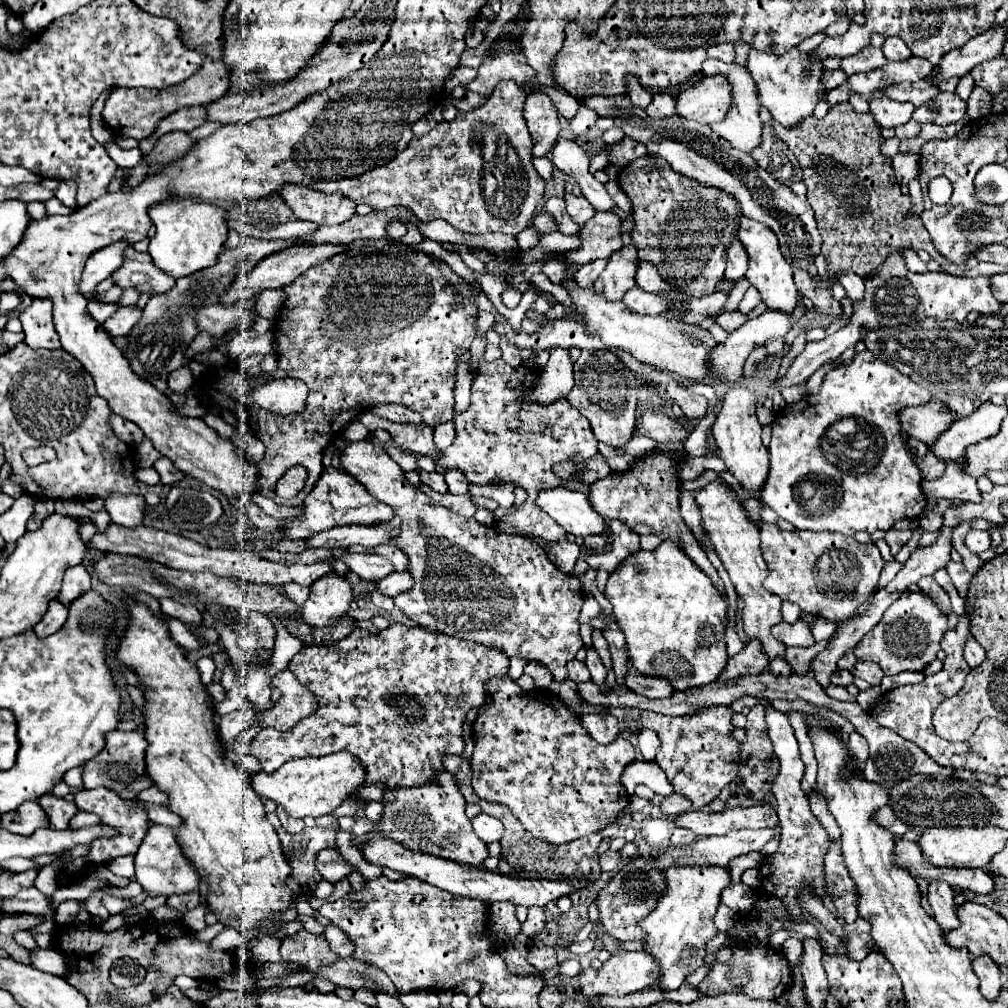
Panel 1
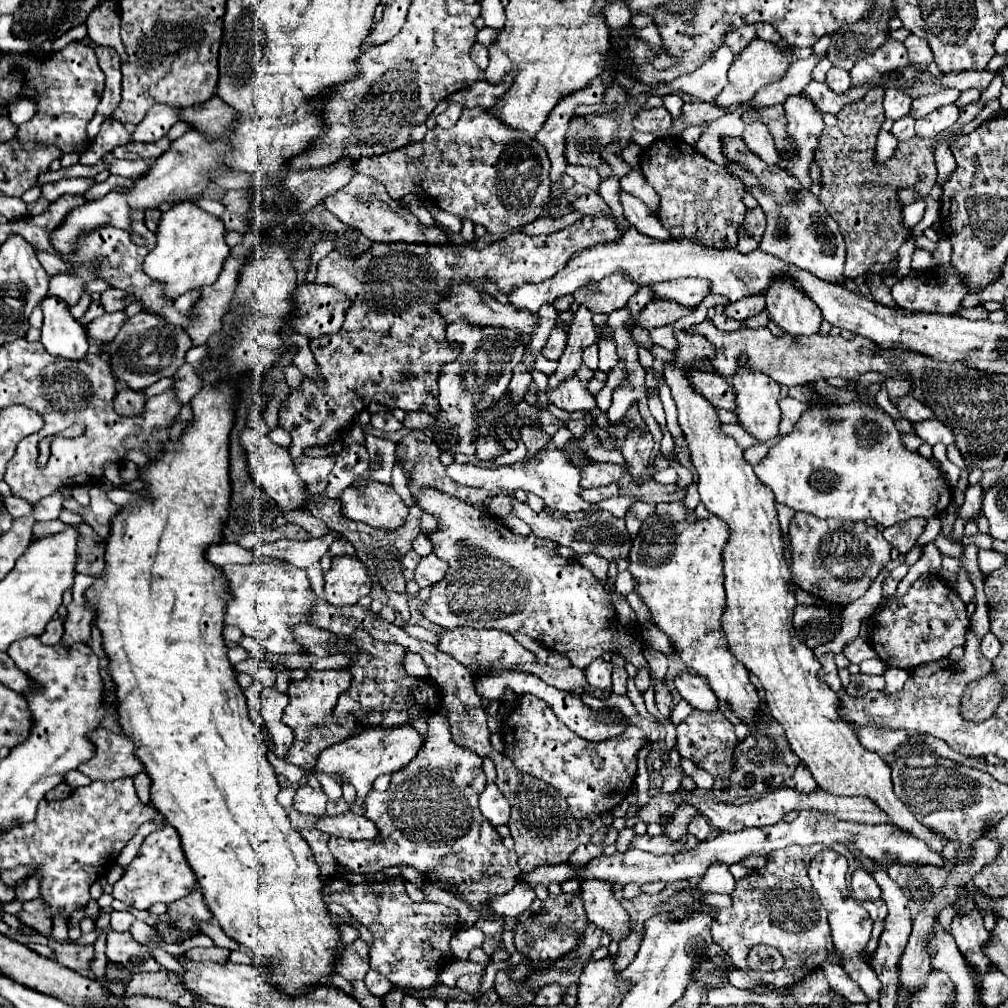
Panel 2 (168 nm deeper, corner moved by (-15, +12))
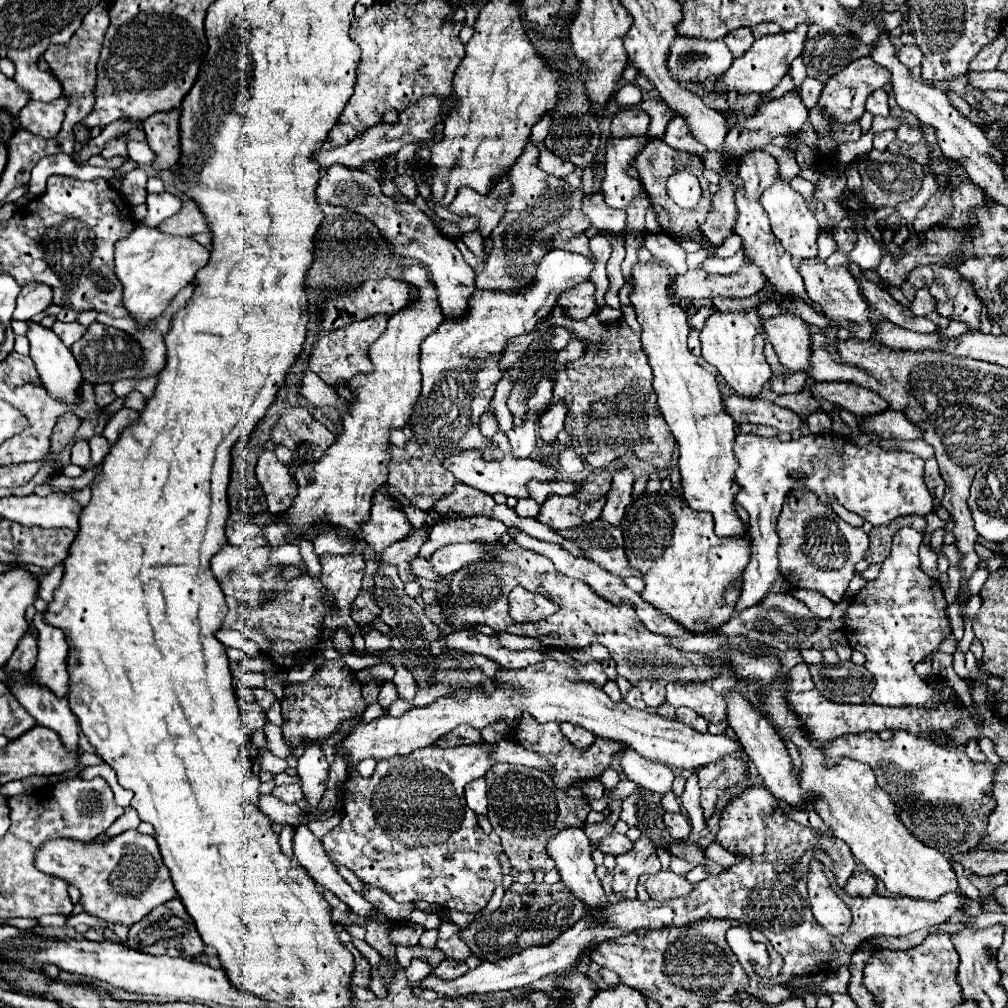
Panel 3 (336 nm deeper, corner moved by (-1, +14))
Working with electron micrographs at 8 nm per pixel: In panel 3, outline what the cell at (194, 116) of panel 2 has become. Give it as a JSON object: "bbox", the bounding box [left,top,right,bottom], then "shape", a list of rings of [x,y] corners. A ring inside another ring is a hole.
{"bbox":[143,108,181,170],"shape":[[[175,108],[169,112],[157,112],[143,122],[147,142],[157,154],[157,162],[155,162],[157,170],[167,170],[175,166],[181,158],[179,118],[181,118],[181,110]]]}

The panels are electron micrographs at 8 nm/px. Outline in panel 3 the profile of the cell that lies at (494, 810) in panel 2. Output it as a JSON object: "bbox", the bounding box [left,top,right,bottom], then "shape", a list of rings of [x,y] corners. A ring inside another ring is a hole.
{"bbox":[465,778,487,816],"shape":[[[477,778],[465,786],[465,798],[467,806],[477,814],[485,816],[487,814],[487,788],[485,788],[485,778]]]}

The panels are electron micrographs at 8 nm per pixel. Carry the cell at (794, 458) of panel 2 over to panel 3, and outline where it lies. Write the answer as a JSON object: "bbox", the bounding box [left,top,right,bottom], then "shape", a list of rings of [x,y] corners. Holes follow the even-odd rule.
{"bbox":[735,434,933,612],"shape":[[[737,434],[735,456],[739,460],[735,480],[741,484],[737,502],[749,512],[747,534],[751,534],[751,560],[743,572],[743,588],[735,606],[737,612],[761,602],[779,576],[775,520],[791,490],[807,488],[825,506],[837,500],[843,508],[859,514],[873,526],[885,526],[907,514],[927,516],[933,510],[933,496],[923,482],[923,460],[909,452],[885,450],[875,444],[859,446],[851,438],[841,436],[825,444],[825,436],[821,434],[809,434],[789,442],[755,434]]]}

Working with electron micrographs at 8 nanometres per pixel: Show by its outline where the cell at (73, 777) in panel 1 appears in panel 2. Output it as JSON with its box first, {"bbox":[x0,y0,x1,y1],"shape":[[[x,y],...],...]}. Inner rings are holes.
{"bbox":[63,770,91,788],"shape":[[[69,770],[69,772],[65,774],[63,782],[65,782],[67,786],[71,786],[71,788],[79,788],[79,786],[87,786],[91,780],[89,780],[85,774],[79,774],[79,772],[75,772],[75,770]]]}

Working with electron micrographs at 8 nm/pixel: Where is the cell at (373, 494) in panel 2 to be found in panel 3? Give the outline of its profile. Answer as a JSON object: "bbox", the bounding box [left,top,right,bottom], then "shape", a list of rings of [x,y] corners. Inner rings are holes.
{"bbox":[359,492,411,554],"shape":[[[383,492],[373,494],[373,506],[371,516],[367,522],[359,526],[359,532],[363,534],[363,540],[375,548],[377,554],[381,554],[389,544],[401,540],[411,530],[411,524],[401,508],[397,508],[395,500],[389,498]]]}

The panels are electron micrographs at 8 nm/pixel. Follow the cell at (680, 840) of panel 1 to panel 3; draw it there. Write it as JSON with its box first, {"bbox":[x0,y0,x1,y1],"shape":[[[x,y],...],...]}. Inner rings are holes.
{"bbox":[663,812,691,840],"shape":[[[681,812],[665,814],[663,820],[665,820],[665,824],[671,830],[671,838],[675,838],[675,840],[687,840],[687,836],[691,832],[691,824],[689,824],[689,820]]]}

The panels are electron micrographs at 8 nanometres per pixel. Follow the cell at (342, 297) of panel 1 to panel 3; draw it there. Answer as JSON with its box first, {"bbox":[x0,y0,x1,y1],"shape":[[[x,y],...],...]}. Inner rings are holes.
{"bbox":[309,314,389,388],"shape":[[[377,314],[377,316],[365,318],[365,320],[357,320],[345,328],[329,332],[329,334],[319,334],[317,342],[313,346],[313,352],[309,354],[309,370],[319,374],[321,380],[333,388],[337,386],[337,382],[341,382],[341,380],[349,382],[357,374],[371,374],[373,364],[369,358],[369,346],[387,330],[387,322],[389,322],[387,314]]]}

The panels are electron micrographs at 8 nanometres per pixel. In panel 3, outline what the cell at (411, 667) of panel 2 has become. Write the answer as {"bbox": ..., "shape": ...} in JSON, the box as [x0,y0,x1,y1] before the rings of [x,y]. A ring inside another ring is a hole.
{"bbox":[561,724,595,748],"shape":[[[561,724],[561,732],[563,732],[565,738],[567,738],[573,746],[577,746],[577,748],[587,748],[587,746],[593,744],[593,740],[595,740],[593,732],[585,730],[585,728],[577,728],[577,726],[573,726],[573,724]]]}

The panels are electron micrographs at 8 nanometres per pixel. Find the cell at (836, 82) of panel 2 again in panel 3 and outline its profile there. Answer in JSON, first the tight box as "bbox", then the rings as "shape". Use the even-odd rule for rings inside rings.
{"bbox":[799,76,825,108],"shape":[[[807,76],[805,82],[799,86],[799,94],[801,94],[801,98],[803,98],[803,104],[805,104],[807,108],[813,108],[813,106],[819,102],[819,96],[821,96],[821,90],[823,90],[823,88],[825,88],[823,82],[819,82],[817,78]]]}

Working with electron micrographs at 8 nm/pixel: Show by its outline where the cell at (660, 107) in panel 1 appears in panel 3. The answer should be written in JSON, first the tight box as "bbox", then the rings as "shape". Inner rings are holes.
{"bbox":[611,106,651,138],"shape":[[[635,106],[635,108],[623,108],[623,110],[613,114],[611,136],[617,136],[617,138],[625,138],[625,136],[647,138],[649,122],[651,122],[649,116],[639,106]]]}

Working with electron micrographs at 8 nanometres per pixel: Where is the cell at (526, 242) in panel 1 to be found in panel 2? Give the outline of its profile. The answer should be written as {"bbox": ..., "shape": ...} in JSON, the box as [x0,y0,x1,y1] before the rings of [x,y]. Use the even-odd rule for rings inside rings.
{"bbox":[573,192,611,214],"shape":[[[597,192],[577,198],[573,204],[573,210],[581,214],[609,214],[611,212],[611,208],[605,204],[605,200]]]}

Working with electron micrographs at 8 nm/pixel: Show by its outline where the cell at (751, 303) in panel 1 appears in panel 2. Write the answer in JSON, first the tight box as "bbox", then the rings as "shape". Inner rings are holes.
{"bbox":[725,296,765,320],"shape":[[[751,296],[751,298],[741,298],[735,304],[725,306],[725,316],[733,320],[747,320],[755,314],[759,314],[765,308],[765,298],[761,296]]]}

